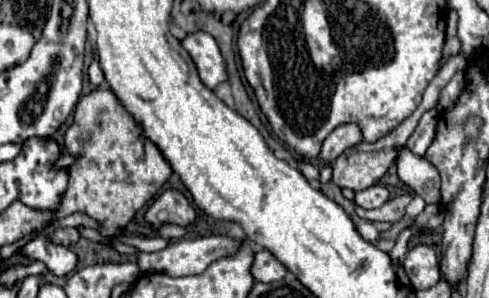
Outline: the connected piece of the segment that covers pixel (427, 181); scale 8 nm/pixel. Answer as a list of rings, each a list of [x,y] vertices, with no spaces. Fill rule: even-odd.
[[[405,145],[397,149],[397,173],[411,193],[421,195],[425,203],[441,203],[439,171],[425,157],[415,155]]]

